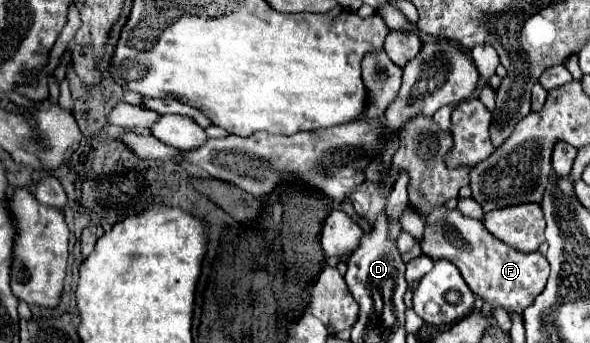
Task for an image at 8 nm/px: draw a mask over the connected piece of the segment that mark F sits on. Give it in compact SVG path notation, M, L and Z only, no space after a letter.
M444 205L434 207L432 213L424 215L422 219L426 223L424 241L420 243L422 253L430 255L432 259L452 261L460 269L472 293L490 305L490 311L486 313L488 317L492 317L490 313L496 307L504 307L508 315L522 315L522 311L544 291L550 267L540 251L532 251L528 255L522 251L512 251L512 247L506 247L506 243L492 237L482 221L464 217L458 209L448 211Z

